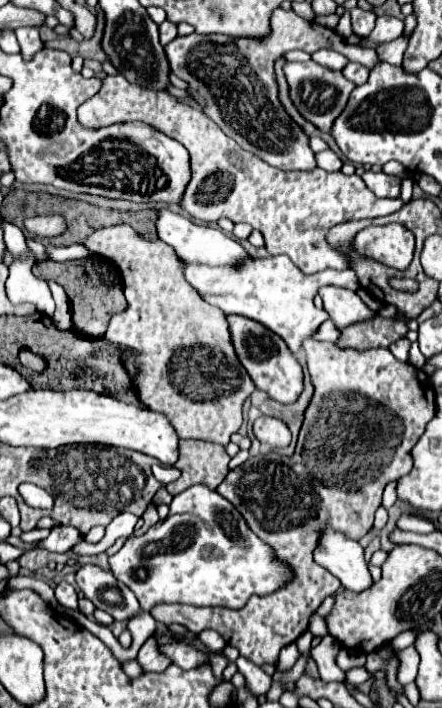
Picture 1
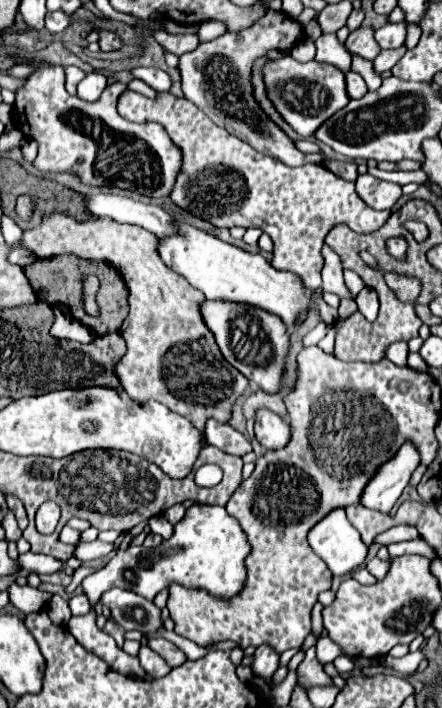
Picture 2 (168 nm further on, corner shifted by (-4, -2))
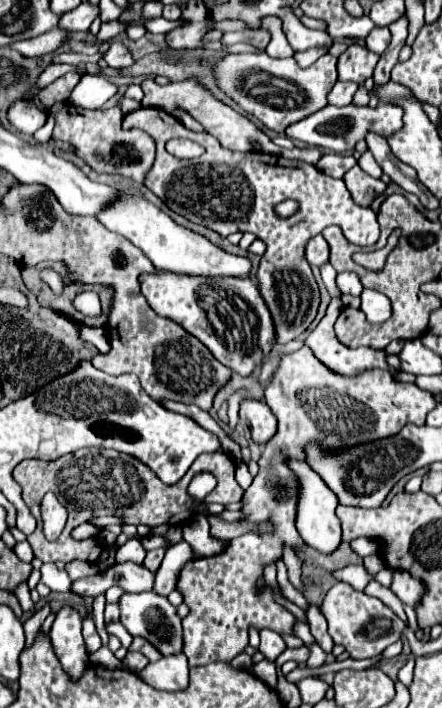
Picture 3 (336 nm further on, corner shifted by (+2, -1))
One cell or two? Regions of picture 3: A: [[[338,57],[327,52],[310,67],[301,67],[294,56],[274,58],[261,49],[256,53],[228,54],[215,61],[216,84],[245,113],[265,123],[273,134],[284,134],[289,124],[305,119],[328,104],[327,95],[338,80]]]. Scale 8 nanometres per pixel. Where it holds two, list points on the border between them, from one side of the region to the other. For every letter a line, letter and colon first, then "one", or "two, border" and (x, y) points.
A: one

